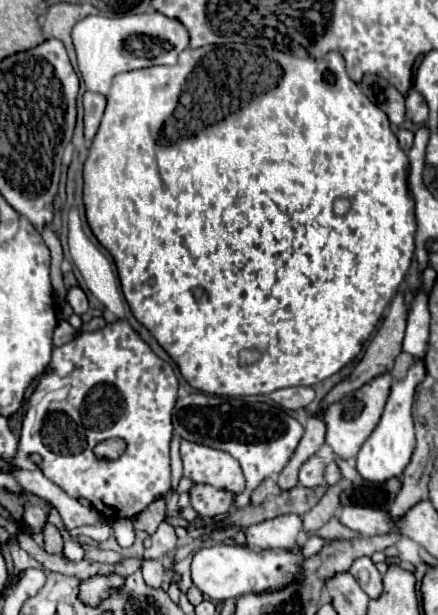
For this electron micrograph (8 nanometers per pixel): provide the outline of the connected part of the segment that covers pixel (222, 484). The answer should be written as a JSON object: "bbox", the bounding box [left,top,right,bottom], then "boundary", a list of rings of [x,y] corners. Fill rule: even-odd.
{"bbox":[181,439,245,493],"boundary":[[[183,439],[181,459],[183,475],[189,477],[193,483],[205,483],[233,493],[241,493],[245,489],[245,477],[239,463],[221,449]]]}

